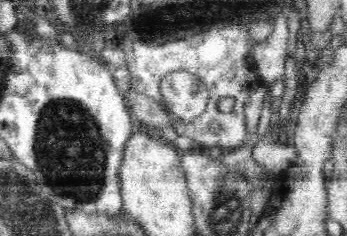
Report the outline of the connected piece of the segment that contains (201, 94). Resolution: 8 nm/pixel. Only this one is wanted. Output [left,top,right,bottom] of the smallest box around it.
[160,71,209,123]

